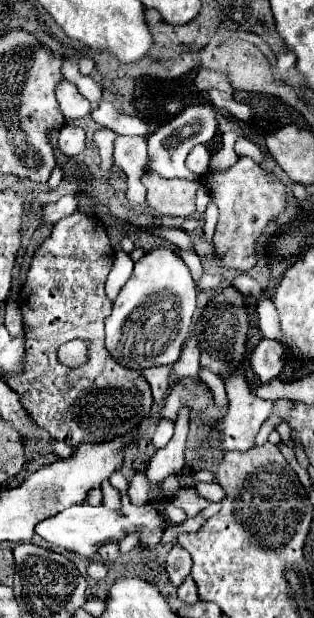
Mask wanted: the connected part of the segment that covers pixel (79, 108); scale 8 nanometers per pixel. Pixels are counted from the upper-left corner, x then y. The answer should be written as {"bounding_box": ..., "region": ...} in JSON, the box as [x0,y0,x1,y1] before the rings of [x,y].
{"bounding_box":[56,81,90,120],"region":[[[62,81],[58,85],[56,97],[58,97],[60,109],[62,109],[62,114],[66,120],[82,118],[90,111],[90,101],[82,97],[78,93],[78,89],[68,81]]]}

